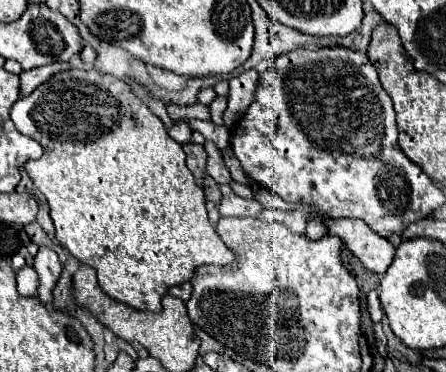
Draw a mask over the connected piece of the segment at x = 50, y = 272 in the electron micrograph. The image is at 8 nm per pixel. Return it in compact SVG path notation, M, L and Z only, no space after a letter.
M41 247L39 253L35 255L35 263L33 263L37 275L39 275L39 301L47 307L51 307L53 303L53 289L61 277L61 261L57 257L57 253L49 247Z

